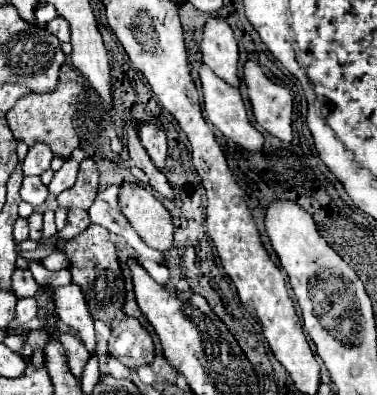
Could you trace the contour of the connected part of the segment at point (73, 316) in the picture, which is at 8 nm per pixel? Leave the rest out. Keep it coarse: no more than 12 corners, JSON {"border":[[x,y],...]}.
{"border":[[78,285],[52,291],[58,319],[96,355],[96,333]]}

